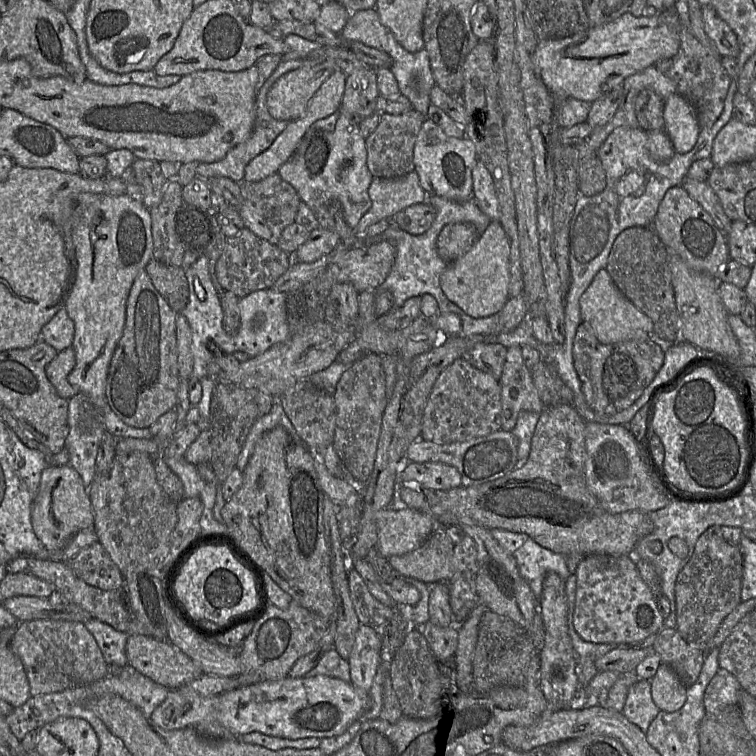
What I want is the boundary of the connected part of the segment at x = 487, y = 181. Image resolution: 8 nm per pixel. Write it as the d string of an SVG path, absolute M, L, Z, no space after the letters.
M477 160L473 171L473 199L480 210L492 221L500 218L499 204L493 180L484 164Z

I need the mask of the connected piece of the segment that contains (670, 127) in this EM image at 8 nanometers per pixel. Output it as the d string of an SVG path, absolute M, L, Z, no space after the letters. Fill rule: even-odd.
M679 93L668 97L663 111L664 131L679 154L689 152L700 134L700 124L694 106Z

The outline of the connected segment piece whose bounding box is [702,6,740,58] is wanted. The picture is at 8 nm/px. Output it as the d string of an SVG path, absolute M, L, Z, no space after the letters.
M710 6L702 7L702 19L705 33L713 43L716 52L722 57L736 58L740 52L739 43L729 25Z

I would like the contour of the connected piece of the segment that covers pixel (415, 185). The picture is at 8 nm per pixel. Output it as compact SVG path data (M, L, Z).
M415 171L397 178L374 177L368 194L371 208L352 229L355 237L360 236L369 226L383 219L392 219L412 205L427 203L427 194Z

